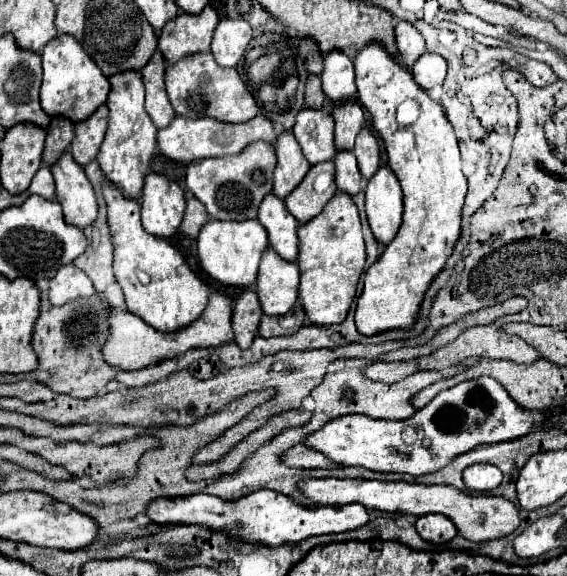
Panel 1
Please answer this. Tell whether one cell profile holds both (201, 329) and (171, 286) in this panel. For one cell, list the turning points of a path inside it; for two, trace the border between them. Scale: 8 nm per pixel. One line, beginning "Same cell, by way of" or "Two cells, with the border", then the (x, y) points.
Two cells, with the border (170, 333), (182, 330), (182, 328), (186, 328), (186, 326), (190, 326), (190, 324), (198, 320), (206, 309), (211, 295)

